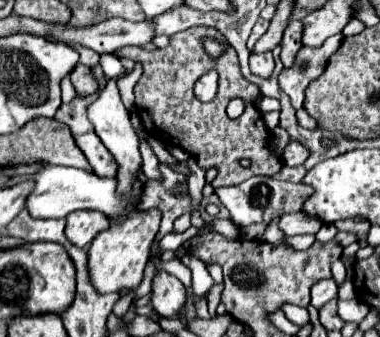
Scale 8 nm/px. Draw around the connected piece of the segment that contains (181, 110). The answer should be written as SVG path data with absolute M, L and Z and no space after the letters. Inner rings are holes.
M193 26L189 30L173 34L169 46L163 50L145 52L139 46L126 46L113 53L116 57L143 62L143 76L134 88L134 104L147 134L171 146L179 146L189 156L195 156L197 164L203 168L217 166L219 174L213 180L215 188L241 184L251 176L277 174L281 168L281 160L269 154L269 130L261 118L261 112L253 106L259 98L259 88L251 82L245 82L239 70L237 52L231 46L219 58L211 58L205 52L203 38L223 38L223 34L215 28ZM213 68L219 74L219 92L213 102L203 104L195 98L193 84L203 76L203 72ZM233 98L241 98L247 104L237 120L231 120L225 112L229 100ZM241 158L249 158L250 167L242 167L239 164Z

